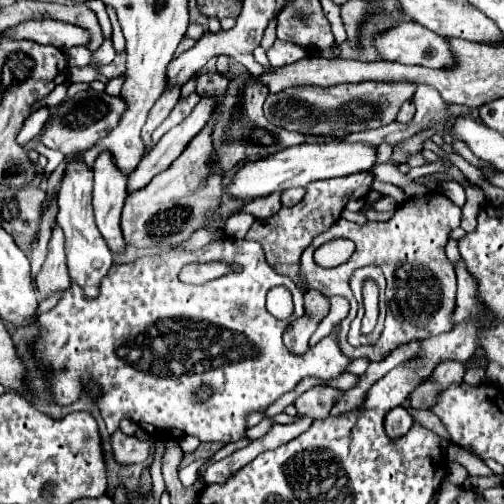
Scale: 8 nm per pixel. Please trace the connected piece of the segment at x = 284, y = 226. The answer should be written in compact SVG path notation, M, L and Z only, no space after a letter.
M359 172L355 176L345 176L345 178L333 178L333 180L319 180L315 184L309 184L305 190L305 198L291 206L291 208L281 208L273 218L267 220L255 220L253 226L247 232L247 240L255 240L263 246L267 262L275 272L281 276L291 276L295 284L305 292L303 284L299 284L299 258L303 250L313 242L315 236L323 234L329 230L335 220L339 220L343 206L349 202L349 198L363 198L371 190L373 174L371 172Z

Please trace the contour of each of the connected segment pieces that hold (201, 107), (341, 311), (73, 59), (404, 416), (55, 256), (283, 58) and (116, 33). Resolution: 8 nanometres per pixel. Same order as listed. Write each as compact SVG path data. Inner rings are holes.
M201 96L199 104L193 108L193 112L183 120L183 124L177 124L177 128L171 128L155 146L153 150L141 160L139 168L131 172L127 180L127 192L135 192L145 188L153 176L163 172L185 148L187 144L197 136L199 130L205 128L205 122L209 122L209 116L215 110L215 96Z
M331 296L331 298L329 298L329 304L331 304L329 316L323 318L323 322L321 322L319 328L317 328L317 332L311 336L309 346L317 344L317 342L323 340L325 336L329 336L329 332L349 314L349 302L347 302L345 298L341 298L341 296Z
M83 46L69 48L65 54L67 54L67 62L69 62L71 68L73 66L87 66L87 64L93 62L93 54L87 48L83 48Z
M403 406L389 410L385 416L385 430L387 430L389 438L399 438L399 436L407 434L411 424L413 424L413 418Z
M59 226L53 228L49 248L47 248L47 258L35 276L35 284L39 290L39 296L45 300L55 292L67 290L71 286L71 280L67 276L67 262L63 254L63 230Z
M275 40L275 44L267 50L267 58L273 68L295 64L295 62L303 60L305 56L307 56L307 52L303 48L299 48L297 44L291 44L291 42L283 42L283 40Z
M107 6L107 13L113 28L112 41L115 51L121 52L125 49L125 39L122 33L122 29L117 20L116 12L110 6Z

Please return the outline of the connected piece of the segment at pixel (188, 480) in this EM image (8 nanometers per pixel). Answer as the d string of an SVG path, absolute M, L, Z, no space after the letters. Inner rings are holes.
M199 458L199 460L191 462L189 466L181 468L181 470L179 470L179 478L181 478L181 482L183 482L185 486L193 486L193 484L199 480L199 476L201 476L201 468L203 468L207 462L209 462L209 458Z

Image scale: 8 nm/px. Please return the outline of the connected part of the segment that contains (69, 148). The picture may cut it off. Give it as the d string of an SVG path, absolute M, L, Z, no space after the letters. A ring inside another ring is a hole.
M89 88L85 92L77 92L75 96L65 98L63 104L55 112L49 114L49 118L47 118L49 126L41 132L39 140L43 146L59 150L65 156L83 152L83 150L91 148L91 144L95 144L95 140L99 140L107 132L111 132L111 128L115 128L115 124L119 124L119 116L121 116L123 108L125 108L125 104L119 96L113 98L105 92L95 92L93 88Z

